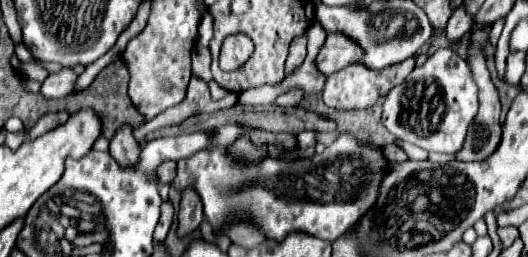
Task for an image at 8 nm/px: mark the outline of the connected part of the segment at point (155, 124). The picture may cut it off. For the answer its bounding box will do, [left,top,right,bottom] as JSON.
[135,78,238,140]

